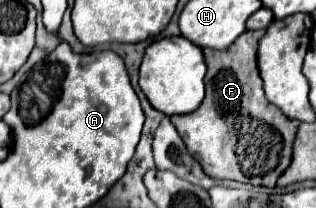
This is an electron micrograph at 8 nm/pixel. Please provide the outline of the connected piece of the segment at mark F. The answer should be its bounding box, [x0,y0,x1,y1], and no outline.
[171,31,299,187]

